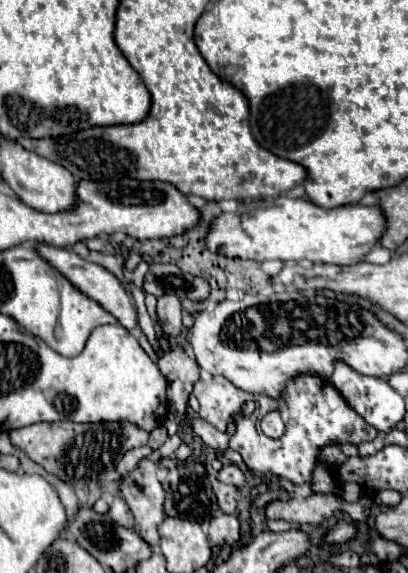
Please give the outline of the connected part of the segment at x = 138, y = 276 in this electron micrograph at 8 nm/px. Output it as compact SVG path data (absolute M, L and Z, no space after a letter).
M142 261L132 272L126 272L125 277L133 282L137 287L142 289L143 281L146 273L148 272L149 264Z

